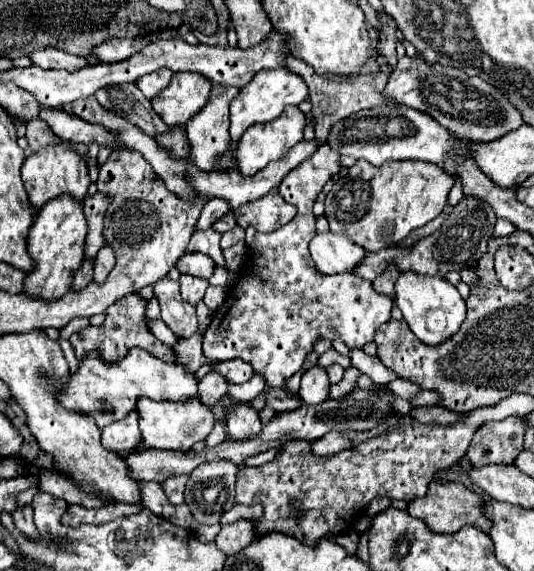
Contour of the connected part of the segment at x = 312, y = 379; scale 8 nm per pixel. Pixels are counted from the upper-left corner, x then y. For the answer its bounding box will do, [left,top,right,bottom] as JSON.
[300,368,330,404]

